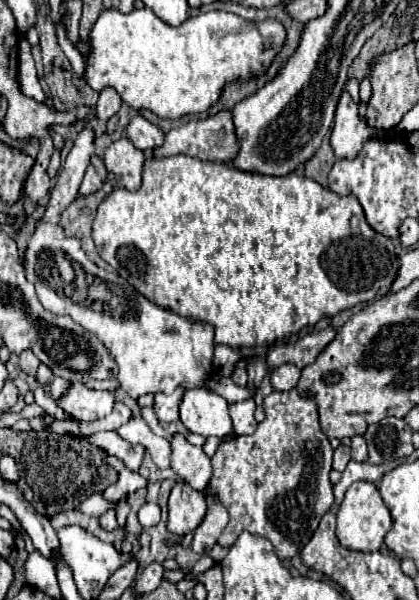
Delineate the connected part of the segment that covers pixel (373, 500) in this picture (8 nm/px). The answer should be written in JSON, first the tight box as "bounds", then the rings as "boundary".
{"bounds":[337,481,393,551],"boundary":[[[357,481],[353,483],[347,493],[345,499],[339,507],[337,513],[337,539],[343,547],[351,549],[351,551],[379,551],[383,547],[383,539],[389,533],[389,529],[393,527],[393,519],[389,509],[385,507],[377,487],[369,481]]]}

